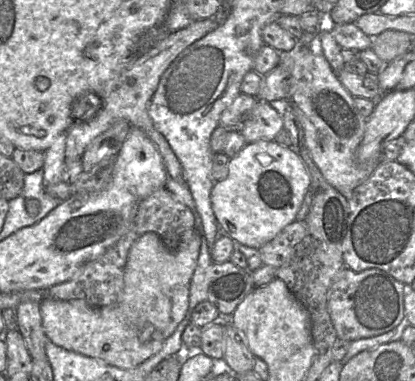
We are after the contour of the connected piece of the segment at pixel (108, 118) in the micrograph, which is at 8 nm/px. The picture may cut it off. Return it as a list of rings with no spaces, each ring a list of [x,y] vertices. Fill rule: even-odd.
[[[159,41],[155,42],[149,49],[138,53],[136,59],[132,59],[122,70],[117,79],[112,79],[103,86],[100,91],[100,98],[104,99],[102,109],[89,121],[75,122],[65,131],[67,133],[65,148],[65,164],[81,160],[88,145],[101,133],[108,130],[114,122],[123,119],[131,126],[141,129],[154,143],[159,151],[164,167],[173,180],[179,183],[186,183],[182,166],[175,156],[173,150],[165,137],[154,127],[149,116],[148,107],[153,94],[155,93],[160,78],[169,65],[181,52],[162,52],[156,48]]]

